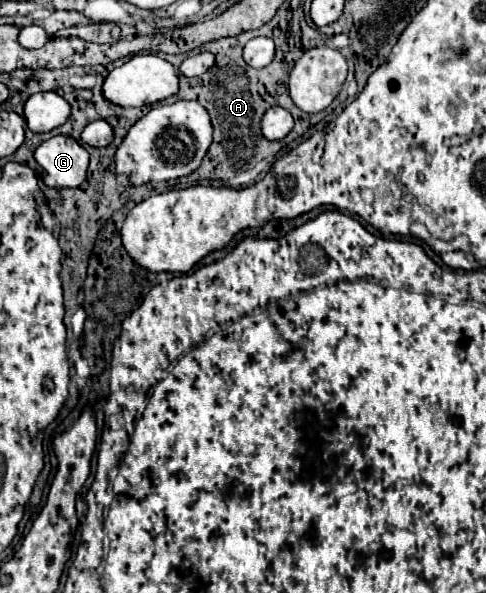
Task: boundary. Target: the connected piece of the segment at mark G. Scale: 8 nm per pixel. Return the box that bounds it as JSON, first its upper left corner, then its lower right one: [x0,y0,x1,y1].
[35,136,89,188]

